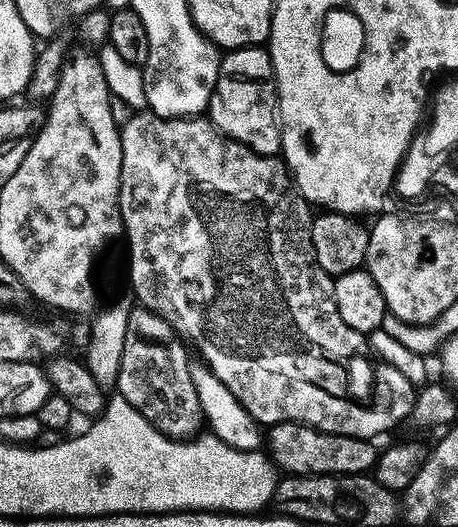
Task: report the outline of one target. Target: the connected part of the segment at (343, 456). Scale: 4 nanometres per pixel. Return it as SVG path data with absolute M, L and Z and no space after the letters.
M284 421L271 426L266 433L267 456L277 470L288 475L313 477L327 473L367 474L376 464L378 449L371 440L362 437L347 437L337 433L323 433L295 421Z

